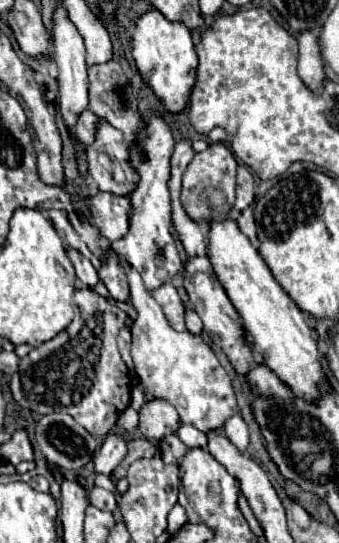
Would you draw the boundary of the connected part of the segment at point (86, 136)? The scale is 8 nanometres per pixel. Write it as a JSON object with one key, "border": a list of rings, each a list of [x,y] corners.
{"border":[[[85,110],[85,112],[79,116],[75,136],[77,136],[85,146],[91,146],[91,144],[95,142],[97,122],[99,122],[99,118],[97,118],[93,112],[89,112],[89,110]]]}

